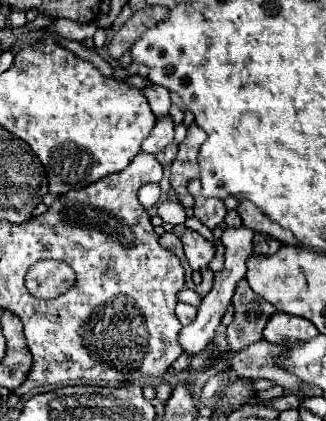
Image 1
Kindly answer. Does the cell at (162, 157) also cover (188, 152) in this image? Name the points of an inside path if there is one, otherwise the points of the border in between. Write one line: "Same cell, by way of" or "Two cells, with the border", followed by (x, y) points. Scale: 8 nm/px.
Two cells, with the border (171, 166), (172, 160), (174, 160), (176, 154), (178, 153), (179, 143)

